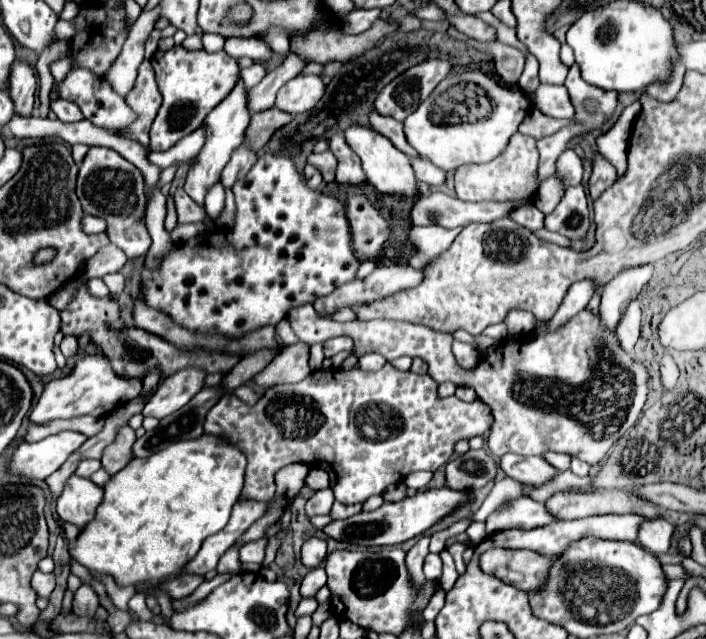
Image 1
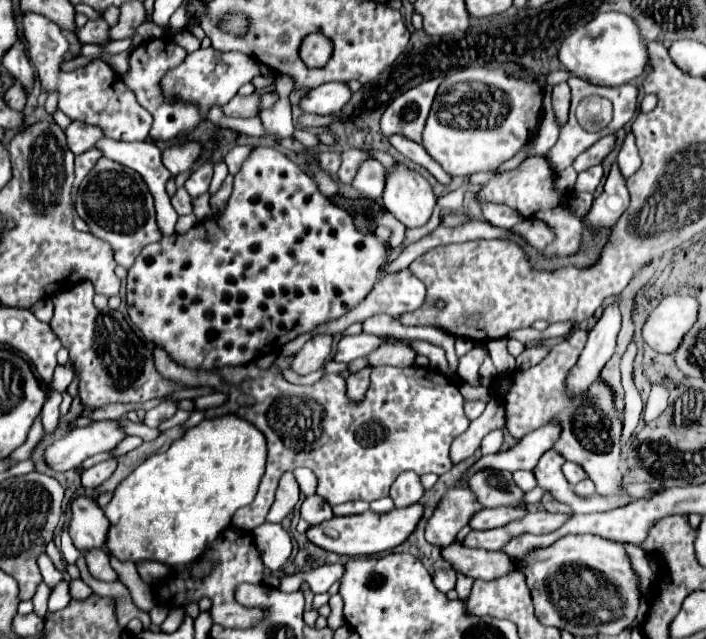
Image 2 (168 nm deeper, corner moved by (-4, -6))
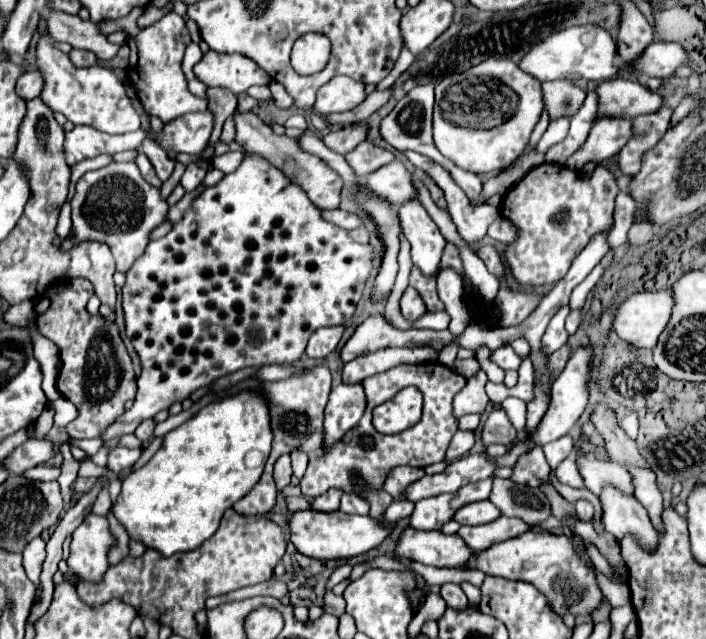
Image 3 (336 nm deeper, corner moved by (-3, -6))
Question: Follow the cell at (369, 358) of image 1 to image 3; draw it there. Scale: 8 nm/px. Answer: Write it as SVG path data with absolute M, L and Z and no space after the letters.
M339 384L333 388L323 414L327 448L331 448L331 444L339 442L353 426L357 426L365 412L365 404L365 392L361 384Z

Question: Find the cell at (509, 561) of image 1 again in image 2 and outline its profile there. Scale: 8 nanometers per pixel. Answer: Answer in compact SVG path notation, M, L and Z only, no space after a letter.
M454 542L442 550L444 560L448 560L458 572L470 578L494 580L506 576L508 572L516 572L516 562L504 552L488 552L488 550L472 550L464 548L460 542Z

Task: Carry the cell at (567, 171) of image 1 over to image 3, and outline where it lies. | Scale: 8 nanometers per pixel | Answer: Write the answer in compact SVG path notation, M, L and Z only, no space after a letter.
M619 116L599 118L593 124L583 148L579 152L571 154L565 164L571 170L581 170L587 162L599 164L601 160L615 156L627 144L627 140L631 140L631 136L633 136L631 120L619 118Z

